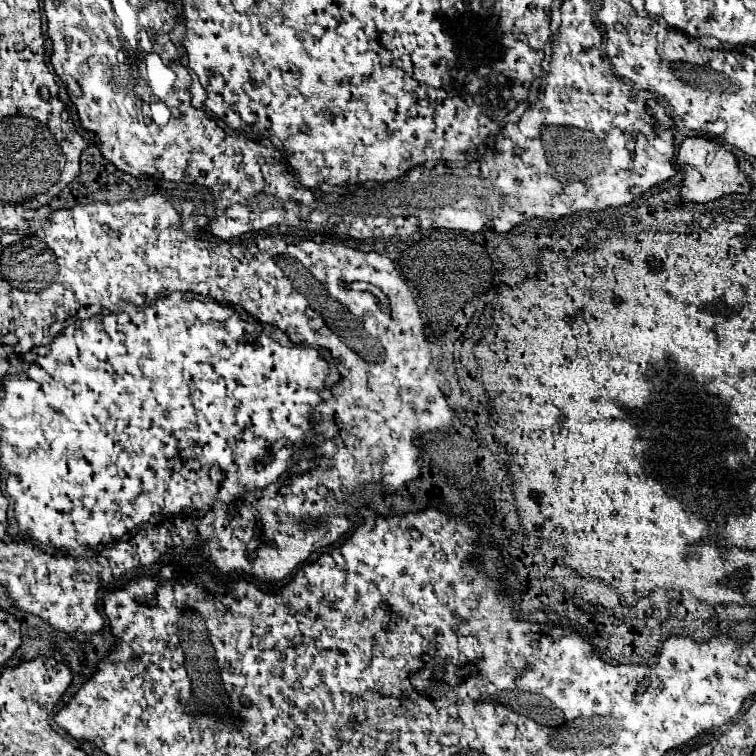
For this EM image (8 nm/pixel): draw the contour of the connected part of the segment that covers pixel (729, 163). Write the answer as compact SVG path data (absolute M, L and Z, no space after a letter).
M687 137L681 143L677 159L687 159L687 163L683 165L683 179L679 191L683 203L709 203L723 195L749 193L751 189L749 179L737 167L733 153L715 141L707 141L703 137Z

